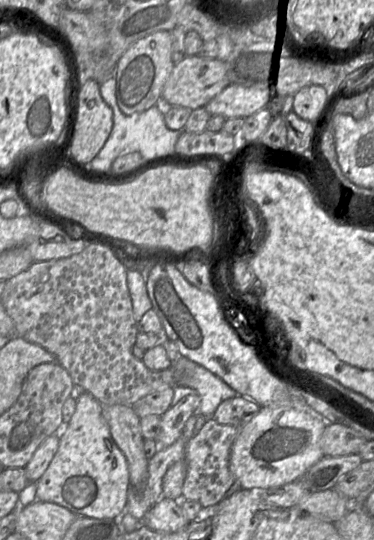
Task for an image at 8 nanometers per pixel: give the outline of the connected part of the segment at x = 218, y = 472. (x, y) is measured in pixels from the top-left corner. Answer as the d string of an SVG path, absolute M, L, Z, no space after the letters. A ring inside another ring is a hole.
M207 419L201 430L187 442L184 455L187 475L183 484L183 499L197 501L202 507L211 508L227 496L227 491L235 481L229 460L231 447L239 430L237 427Z

